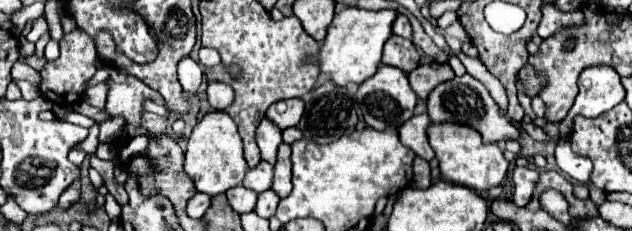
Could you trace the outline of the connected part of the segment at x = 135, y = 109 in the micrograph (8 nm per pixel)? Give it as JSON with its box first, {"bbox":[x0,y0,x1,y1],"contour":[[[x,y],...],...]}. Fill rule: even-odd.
{"bbox":[96,58,164,128],"contour":[[[96,58],[96,68],[108,70],[108,100],[106,100],[106,112],[114,116],[122,116],[126,124],[132,124],[134,128],[140,128],[142,114],[144,114],[144,102],[152,100],[160,106],[164,106],[162,96],[156,90],[150,90],[142,80],[132,78],[132,74],[126,74],[126,70],[118,70],[116,66],[102,64],[100,58]]]}

